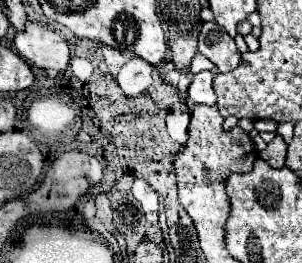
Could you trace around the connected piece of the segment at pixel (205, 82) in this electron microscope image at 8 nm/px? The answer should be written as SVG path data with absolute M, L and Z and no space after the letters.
M200 71L194 75L190 87L188 87L188 105L214 105L216 103L216 93L212 91L212 73L210 71Z

